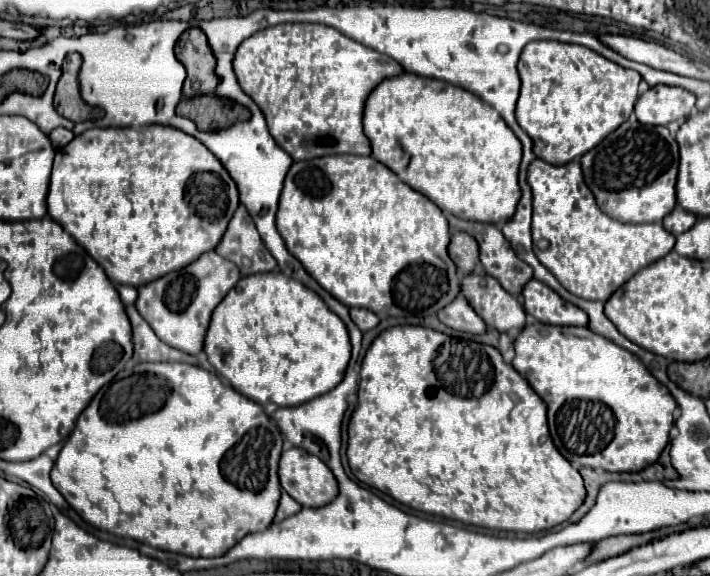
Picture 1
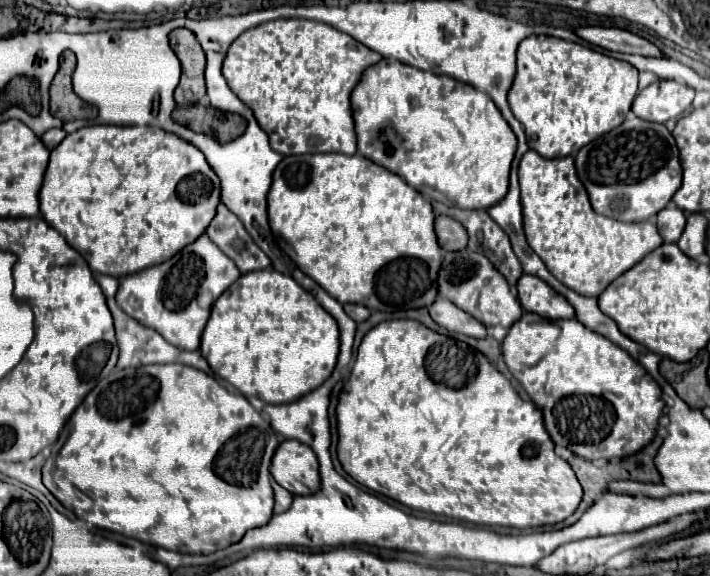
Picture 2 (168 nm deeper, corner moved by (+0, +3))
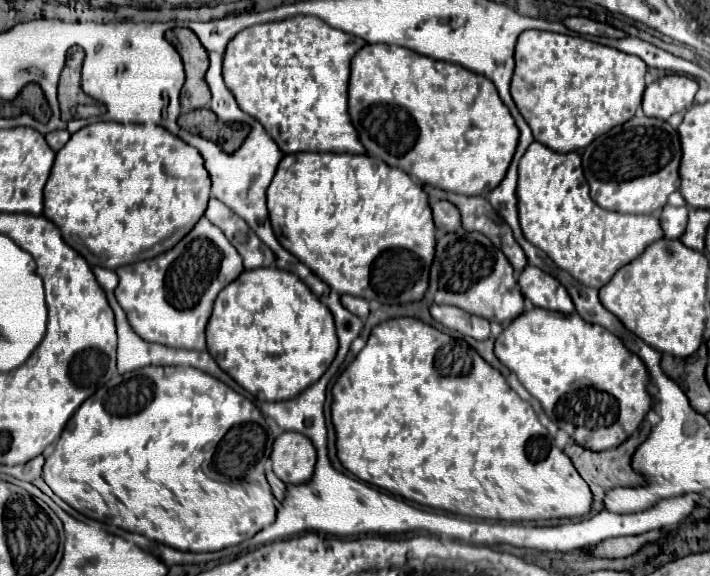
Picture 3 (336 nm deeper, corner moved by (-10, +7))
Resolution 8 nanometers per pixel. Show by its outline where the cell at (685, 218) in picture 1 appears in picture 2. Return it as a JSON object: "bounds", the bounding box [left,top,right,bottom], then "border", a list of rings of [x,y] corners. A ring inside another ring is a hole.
{"bounds":[656,209,686,243],"border":[[[662,209],[656,217],[656,227],[658,227],[658,233],[662,235],[662,239],[666,243],[676,243],[686,227],[686,217],[680,209]]]}

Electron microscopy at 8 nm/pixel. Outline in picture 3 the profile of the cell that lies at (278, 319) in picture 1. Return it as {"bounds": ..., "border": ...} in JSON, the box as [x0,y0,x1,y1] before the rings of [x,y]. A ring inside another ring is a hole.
{"bounds":[206,267,338,401],"border":[[[278,267],[244,271],[220,291],[214,303],[214,313],[206,327],[206,341],[208,351],[220,369],[228,371],[228,375],[232,375],[240,387],[262,401],[294,399],[300,395],[300,391],[304,391],[304,387],[310,387],[316,383],[316,379],[320,379],[320,375],[324,375],[338,351],[334,315],[320,299],[316,299],[312,291],[308,291],[298,275]]]}

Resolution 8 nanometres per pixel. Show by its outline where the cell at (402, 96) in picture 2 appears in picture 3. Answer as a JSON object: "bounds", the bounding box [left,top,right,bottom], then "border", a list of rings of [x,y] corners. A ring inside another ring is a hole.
{"bounds":[348,43,520,195],"border":[[[380,43],[366,45],[352,59],[348,93],[352,123],[358,129],[366,151],[380,157],[384,163],[414,175],[420,183],[460,195],[486,195],[506,177],[520,131],[508,107],[500,101],[496,87],[482,75],[466,71],[460,65],[434,61],[404,47]]]}

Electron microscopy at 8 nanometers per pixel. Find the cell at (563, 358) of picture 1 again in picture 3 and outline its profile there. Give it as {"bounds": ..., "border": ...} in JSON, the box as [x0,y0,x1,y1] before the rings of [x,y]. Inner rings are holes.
{"bounds":[494,307,652,451],"border":[[[534,307],[504,327],[494,353],[556,419],[556,425],[590,451],[606,451],[624,443],[652,409],[644,361],[628,351],[612,331],[580,319],[578,313],[564,315]]]}

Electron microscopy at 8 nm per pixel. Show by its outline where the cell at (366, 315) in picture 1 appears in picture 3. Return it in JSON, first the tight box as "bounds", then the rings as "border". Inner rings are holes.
{"bounds":[342,295,370,319],"border":[[[342,295],[342,303],[344,307],[348,307],[348,311],[352,311],[354,315],[360,315],[362,319],[366,319],[370,313],[370,305],[366,299],[356,299],[354,295]]]}

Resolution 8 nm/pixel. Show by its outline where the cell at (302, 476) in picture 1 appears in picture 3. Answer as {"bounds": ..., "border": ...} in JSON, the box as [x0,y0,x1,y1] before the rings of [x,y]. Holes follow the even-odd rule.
{"bounds":[272,433,316,485],"border":[[[282,433],[274,441],[272,469],[286,485],[308,483],[314,475],[316,449],[302,433]]]}

